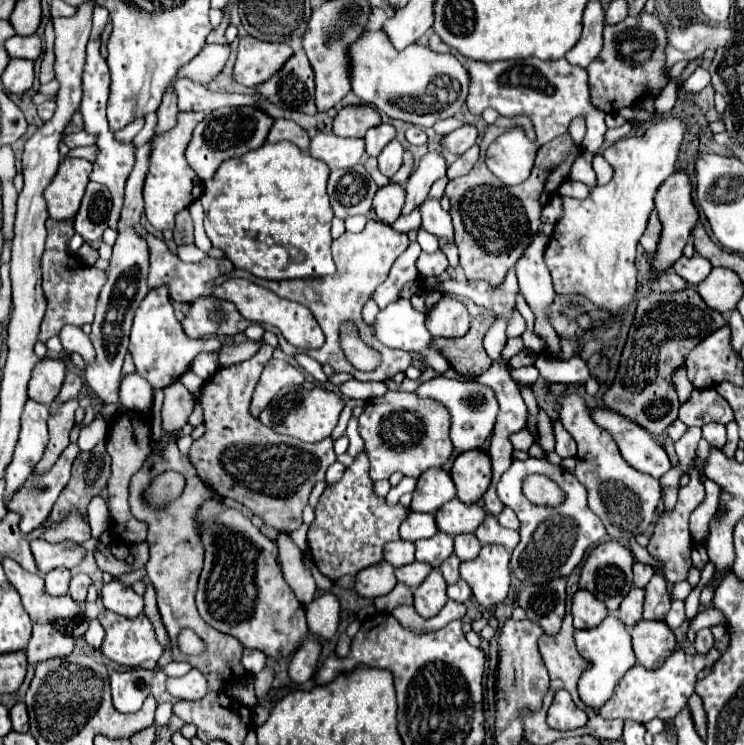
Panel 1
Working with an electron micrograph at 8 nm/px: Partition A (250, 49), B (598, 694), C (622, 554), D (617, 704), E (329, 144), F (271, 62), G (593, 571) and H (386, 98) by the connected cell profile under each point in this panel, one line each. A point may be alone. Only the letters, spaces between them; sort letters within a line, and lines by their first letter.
A F
B
C G
D
E
H

